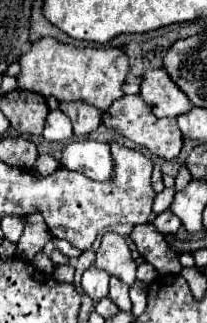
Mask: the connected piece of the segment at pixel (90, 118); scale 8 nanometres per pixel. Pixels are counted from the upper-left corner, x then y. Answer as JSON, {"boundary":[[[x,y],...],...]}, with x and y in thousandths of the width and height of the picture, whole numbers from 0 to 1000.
{"boundary":[[[290,319],[290,337],[348,375],[348,406],[367,424],[444,412],[493,381],[493,344],[406,319]]]}

